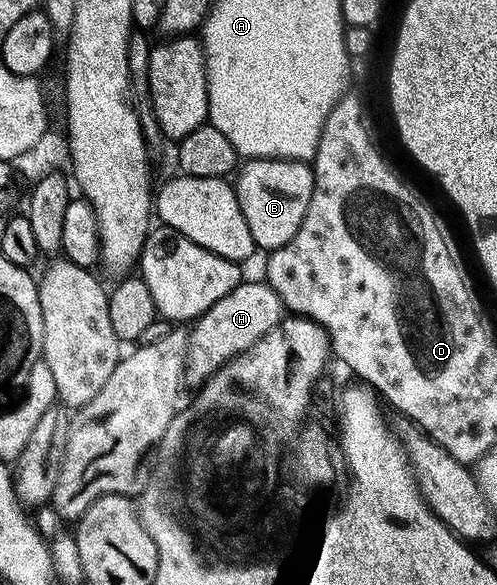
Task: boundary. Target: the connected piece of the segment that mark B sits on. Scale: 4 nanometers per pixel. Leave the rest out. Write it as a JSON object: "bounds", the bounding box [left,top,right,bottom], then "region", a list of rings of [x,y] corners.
{"bounds":[233,157,314,251],"region":[[[251,157],[241,162],[240,168],[237,170],[236,178],[233,182],[234,194],[240,203],[240,211],[244,211],[244,219],[248,223],[248,231],[252,231],[252,239],[255,246],[259,250],[266,249],[265,251],[273,251],[284,247],[292,239],[292,235],[296,235],[296,231],[300,231],[300,223],[304,223],[304,215],[308,211],[308,203],[312,199],[312,191],[314,190],[314,171],[307,162],[304,161],[289,161],[283,157]]]}

